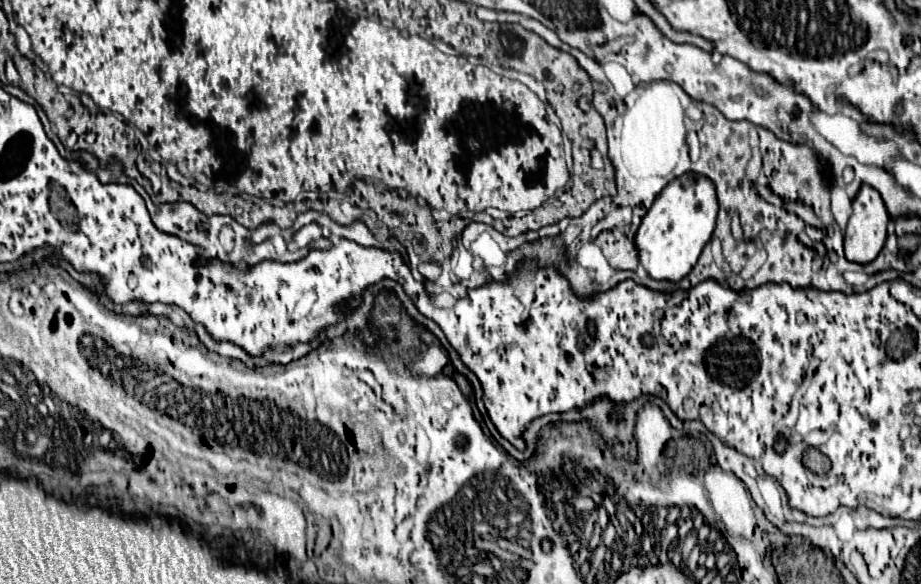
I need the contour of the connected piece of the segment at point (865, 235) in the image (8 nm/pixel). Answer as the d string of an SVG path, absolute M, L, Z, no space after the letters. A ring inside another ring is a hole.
M861 185L853 199L853 211L845 229L845 257L869 263L885 245L889 213L881 195L871 185Z

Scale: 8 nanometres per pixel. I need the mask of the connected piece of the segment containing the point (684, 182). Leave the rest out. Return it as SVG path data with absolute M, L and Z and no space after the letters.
M687 173L673 179L655 199L653 207L641 221L635 235L635 245L641 255L641 265L653 279L683 279L697 263L701 251L709 243L719 211L715 183L705 175Z

